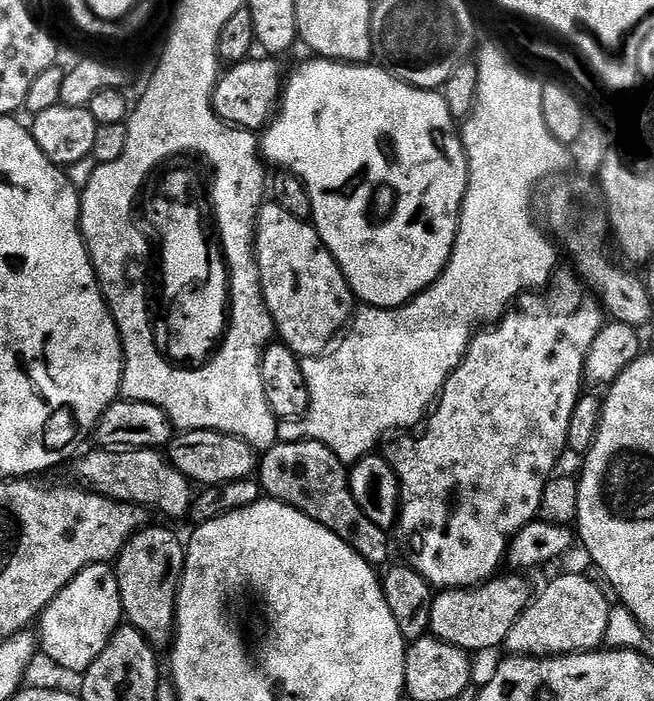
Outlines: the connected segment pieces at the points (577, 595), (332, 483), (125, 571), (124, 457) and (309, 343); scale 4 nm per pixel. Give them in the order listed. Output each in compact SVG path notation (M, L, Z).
M560 576L552 580L514 622L510 634L503 642L514 656L570 656L574 652L591 652L604 644L606 618L610 601L604 597L605 589L584 576Z
M317 440L277 442L258 460L258 483L265 497L289 504L311 520L326 526L334 534L338 534L338 538L342 538L342 542L351 546L363 560L384 560L388 556L389 533L374 526L374 522L370 522L370 518L362 514L348 485L348 473L349 469L344 461L339 460L325 444Z
M145 526L128 541L115 561L116 577L120 587L120 601L127 623L138 629L153 646L161 646L173 639L176 627L176 597L180 595L180 580L184 577L185 545L168 528Z
M151 448L99 451L88 452L75 461L81 480L79 483L87 491L107 496L110 500L119 500L122 504L157 508L172 520L180 520L189 513L194 499L193 485L159 451Z
M265 203L256 217L255 251L266 306L272 315L279 339L297 357L325 355L337 337L349 327L354 316L354 297L352 287L346 282L338 262L316 233L316 225L296 217L280 203Z

